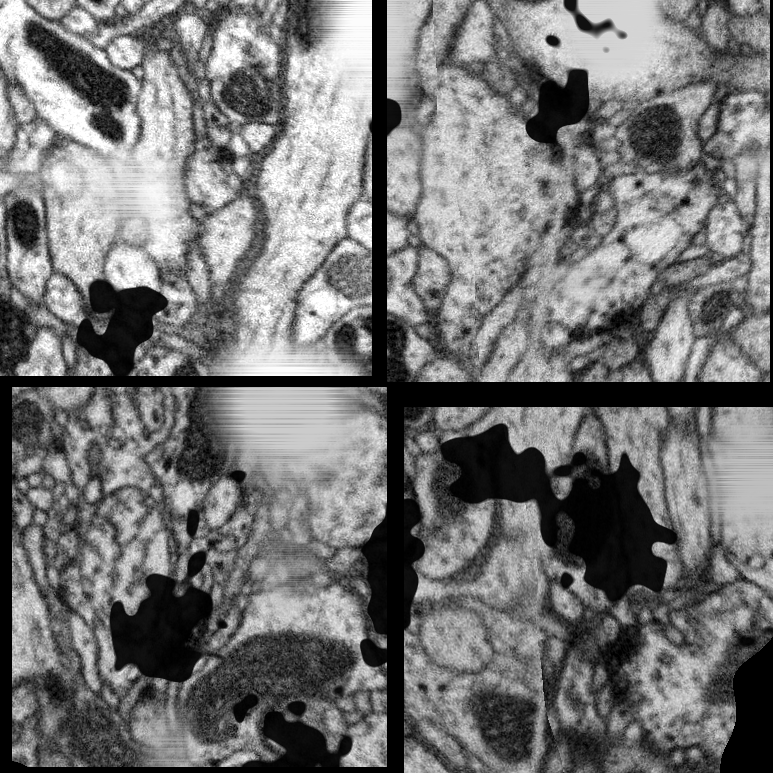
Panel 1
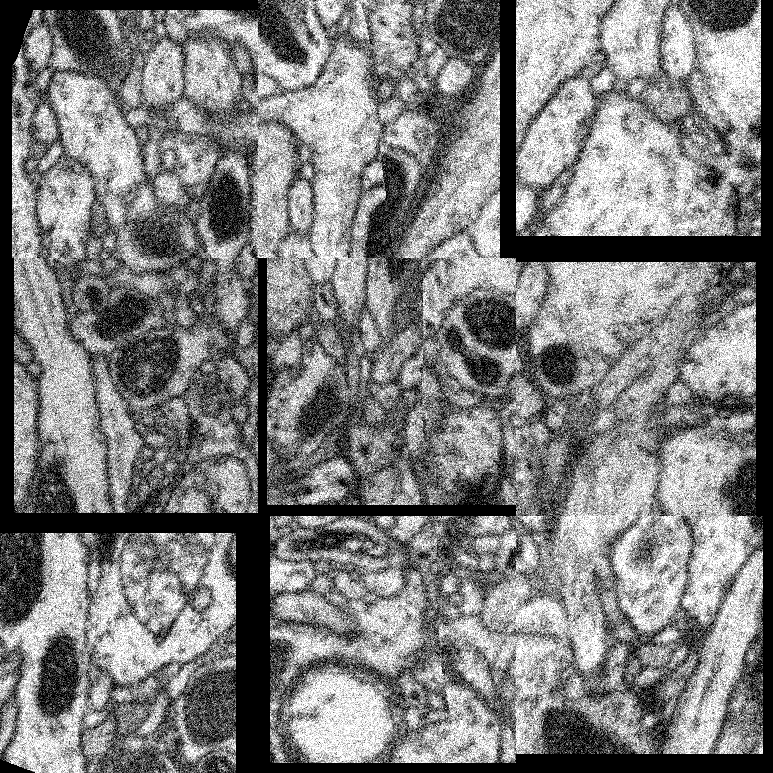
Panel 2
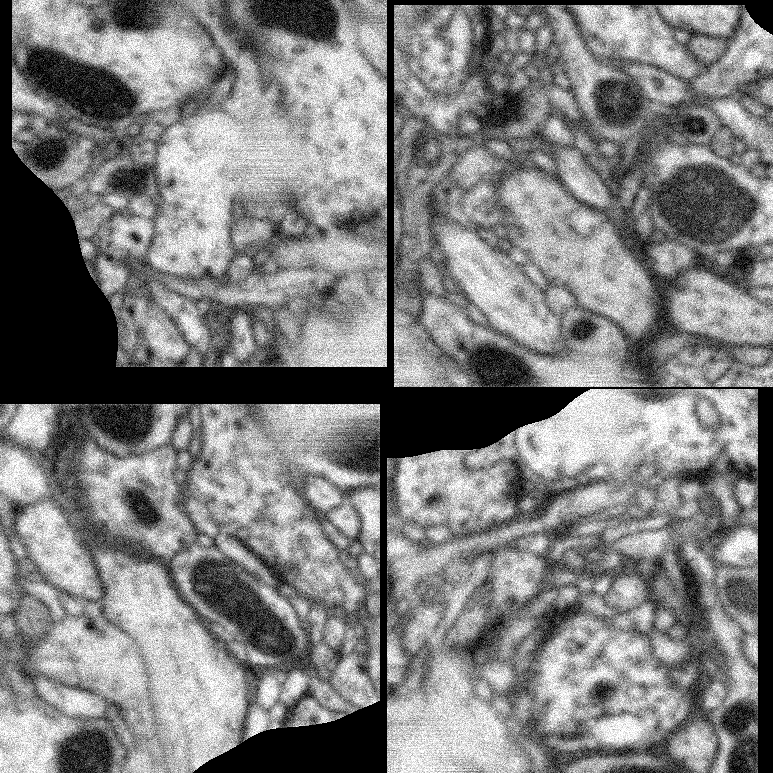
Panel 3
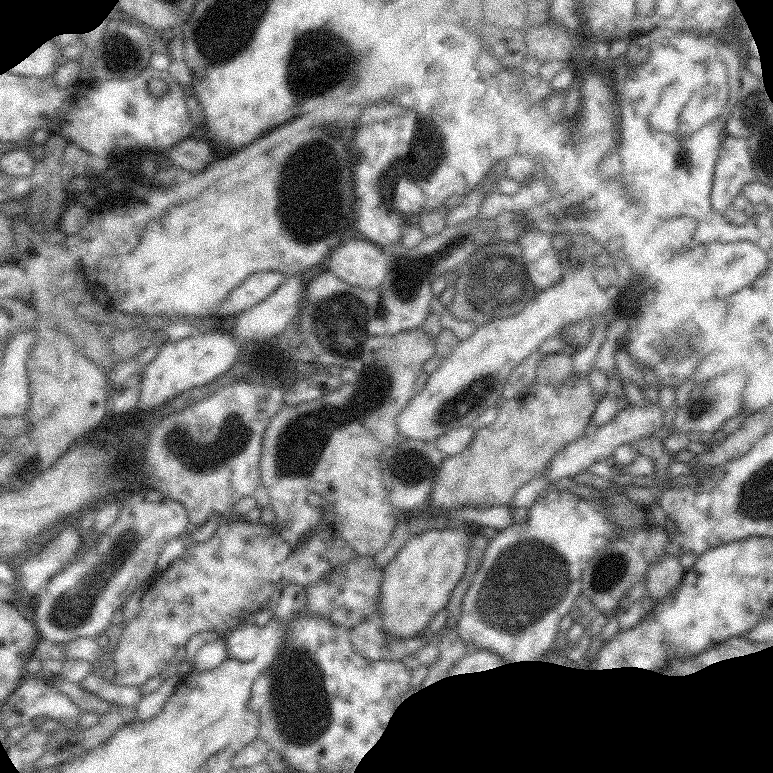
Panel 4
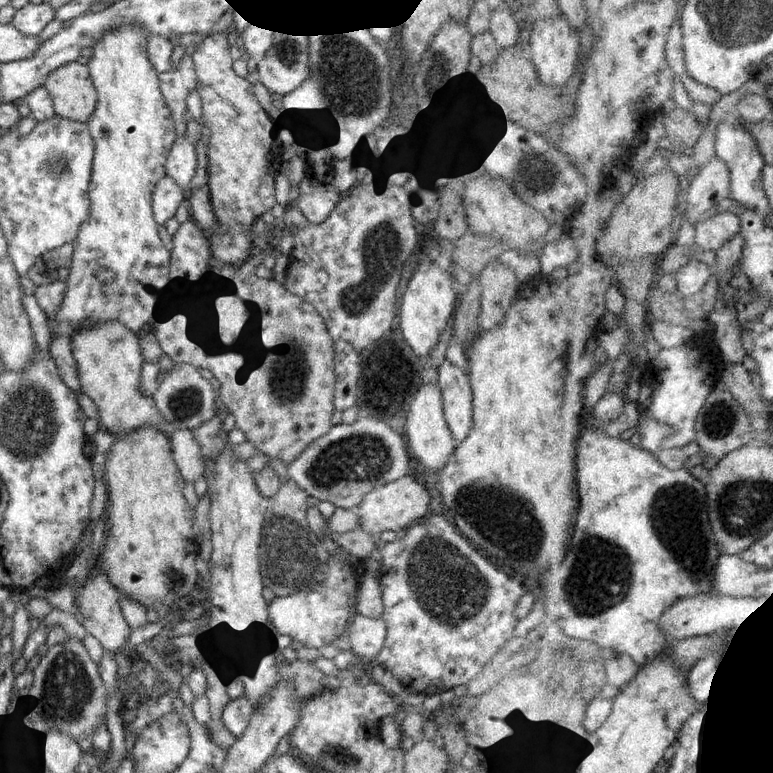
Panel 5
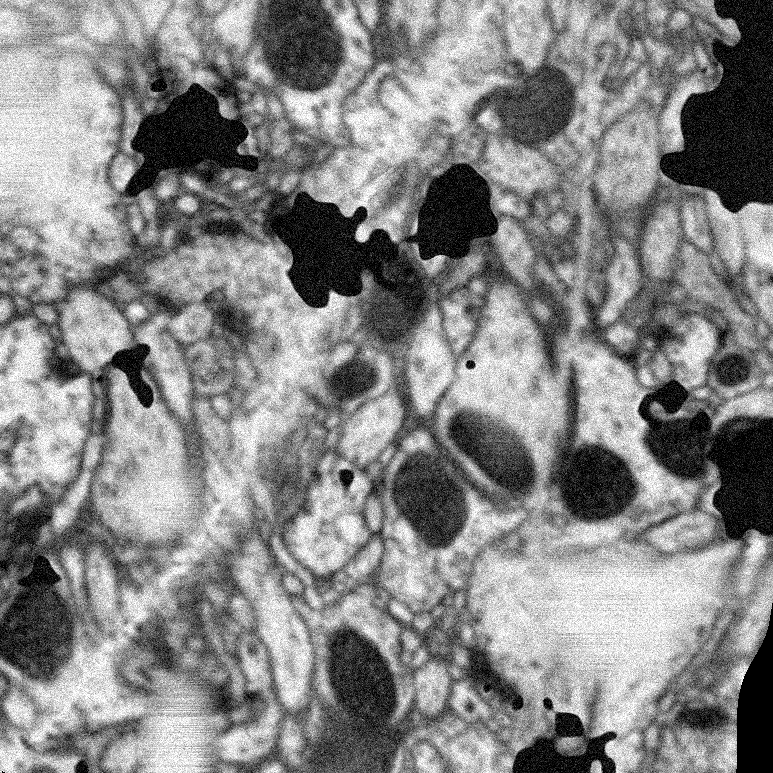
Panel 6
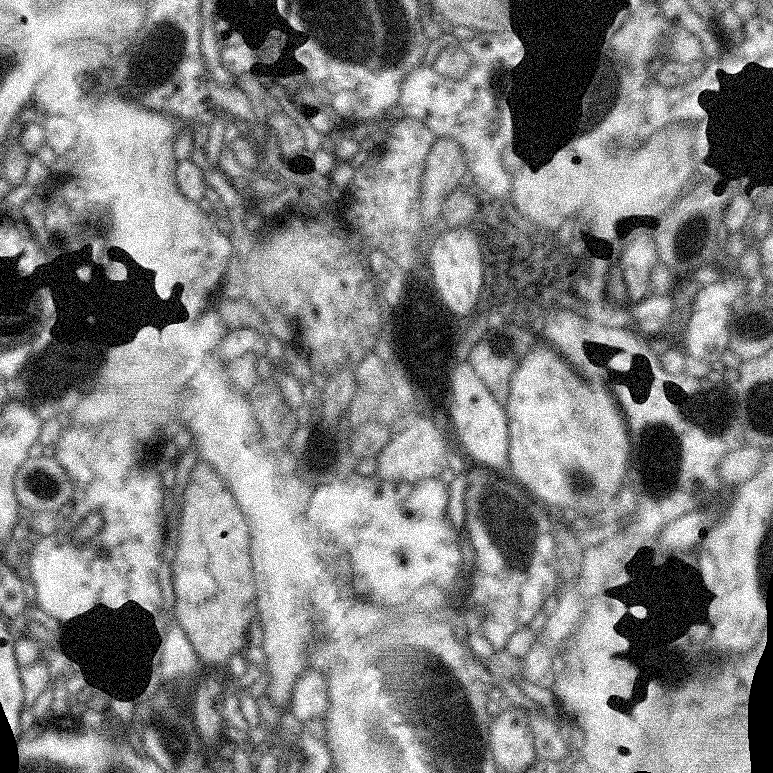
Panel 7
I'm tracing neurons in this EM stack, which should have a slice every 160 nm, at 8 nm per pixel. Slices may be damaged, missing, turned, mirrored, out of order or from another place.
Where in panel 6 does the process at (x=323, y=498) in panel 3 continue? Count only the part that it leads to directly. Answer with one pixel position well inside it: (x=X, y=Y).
(x=123, y=167)

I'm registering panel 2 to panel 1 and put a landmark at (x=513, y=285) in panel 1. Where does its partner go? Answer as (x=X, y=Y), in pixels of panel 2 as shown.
(x=633, y=338)

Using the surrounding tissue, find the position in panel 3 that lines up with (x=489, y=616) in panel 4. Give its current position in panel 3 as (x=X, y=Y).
(x=727, y=230)

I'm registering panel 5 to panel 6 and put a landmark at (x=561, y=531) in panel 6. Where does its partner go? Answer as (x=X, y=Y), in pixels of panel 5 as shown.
(x=569, y=627)

